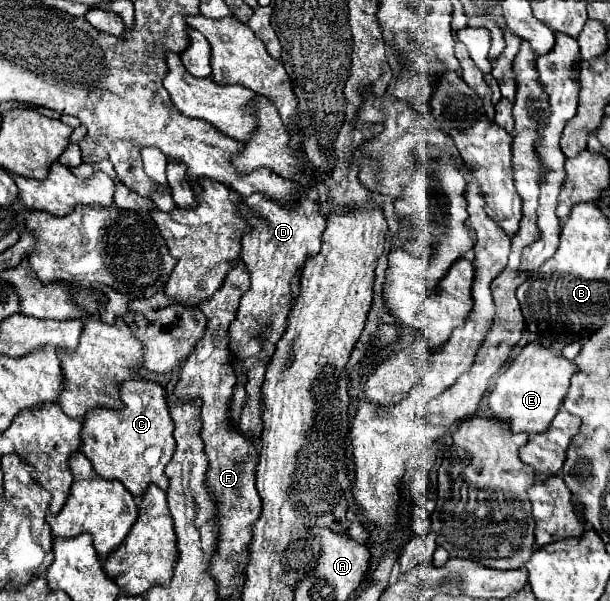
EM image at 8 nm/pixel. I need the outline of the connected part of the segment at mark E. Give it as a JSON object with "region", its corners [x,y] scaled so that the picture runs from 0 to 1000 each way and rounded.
{"region":[[[884,569],[857,576],[851,592],[825,622],[818,622],[811,646],[802,652],[802,679],[808,696],[831,702],[838,719],[893,719],[893,712],[900,712],[903,699],[916,686],[920,666],[930,659],[933,629],[939,619],[943,606],[936,599],[926,599]]]}

